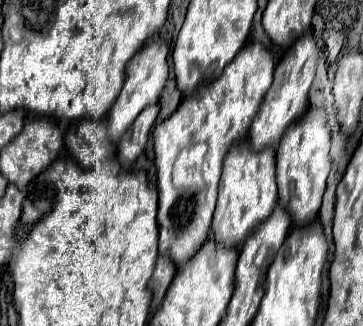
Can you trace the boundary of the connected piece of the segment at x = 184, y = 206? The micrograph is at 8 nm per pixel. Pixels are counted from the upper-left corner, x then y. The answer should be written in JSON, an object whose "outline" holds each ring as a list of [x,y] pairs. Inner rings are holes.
{"outline":[[[249,42],[237,52],[217,80],[201,88],[199,94],[185,98],[175,114],[155,126],[153,148],[159,190],[159,254],[171,256],[175,266],[183,266],[209,238],[223,158],[231,146],[247,138],[249,126],[273,82],[273,70],[273,54],[259,42]],[[201,142],[207,144],[207,154],[201,164],[201,184],[193,184],[193,178],[175,178],[175,162],[179,154]]]}

